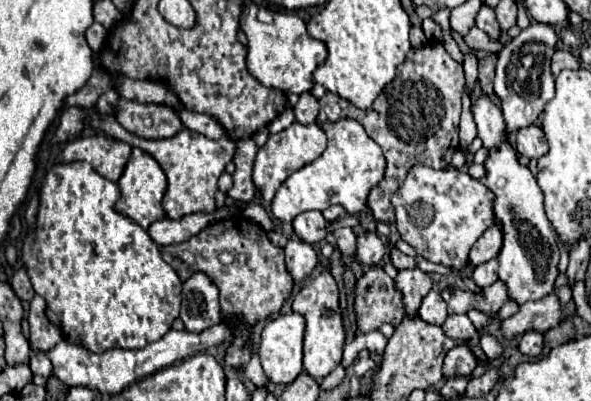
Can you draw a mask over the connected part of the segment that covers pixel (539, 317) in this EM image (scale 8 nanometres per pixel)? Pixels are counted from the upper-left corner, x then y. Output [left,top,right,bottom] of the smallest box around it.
[501,294,563,338]

